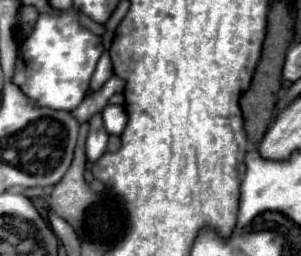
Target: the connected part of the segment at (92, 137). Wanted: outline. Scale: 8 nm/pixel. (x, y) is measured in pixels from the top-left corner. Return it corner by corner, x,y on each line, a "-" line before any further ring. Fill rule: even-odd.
95,113
91,119
89,119
89,135
87,135
87,159
89,161
97,161
105,149
107,149
107,139
109,139
109,133
105,131
103,127
103,119
101,119
101,113

